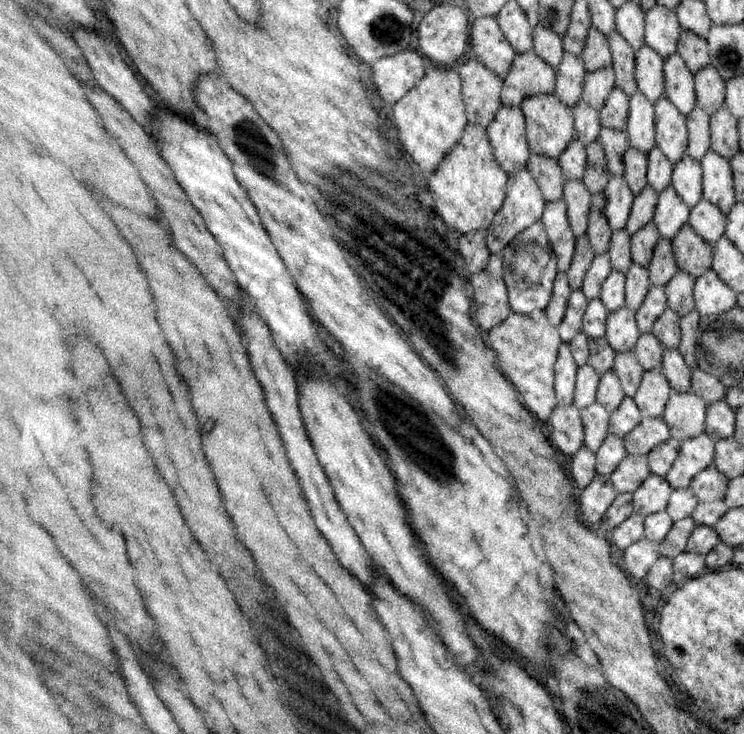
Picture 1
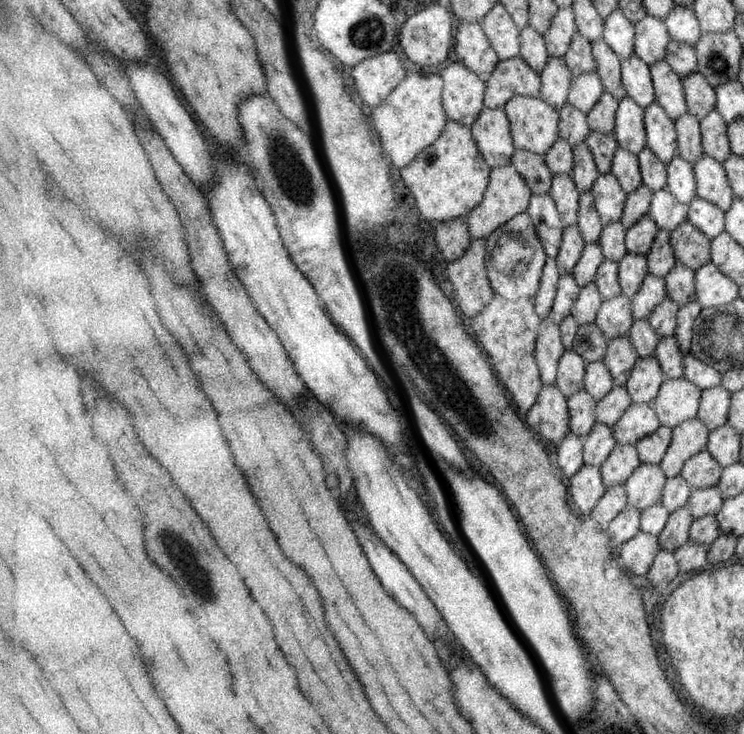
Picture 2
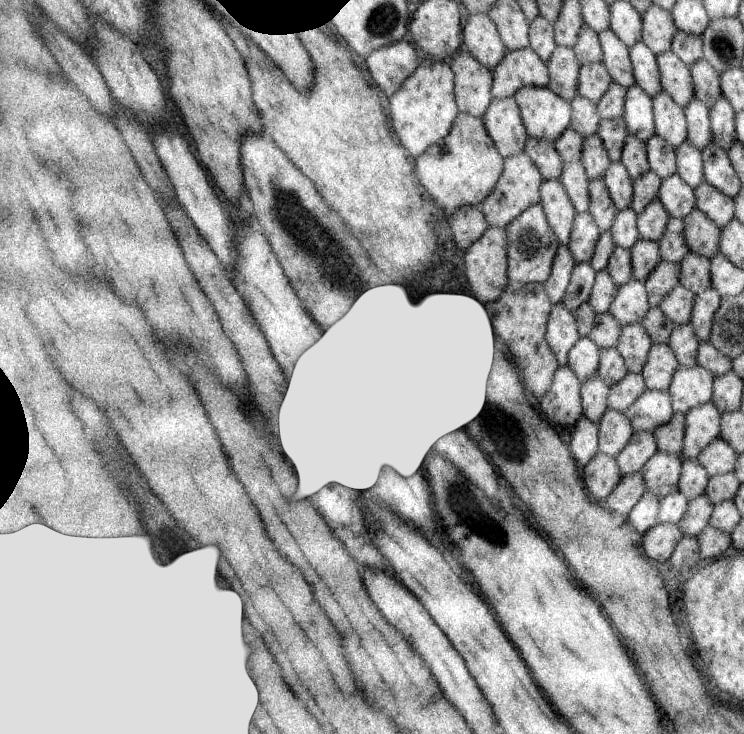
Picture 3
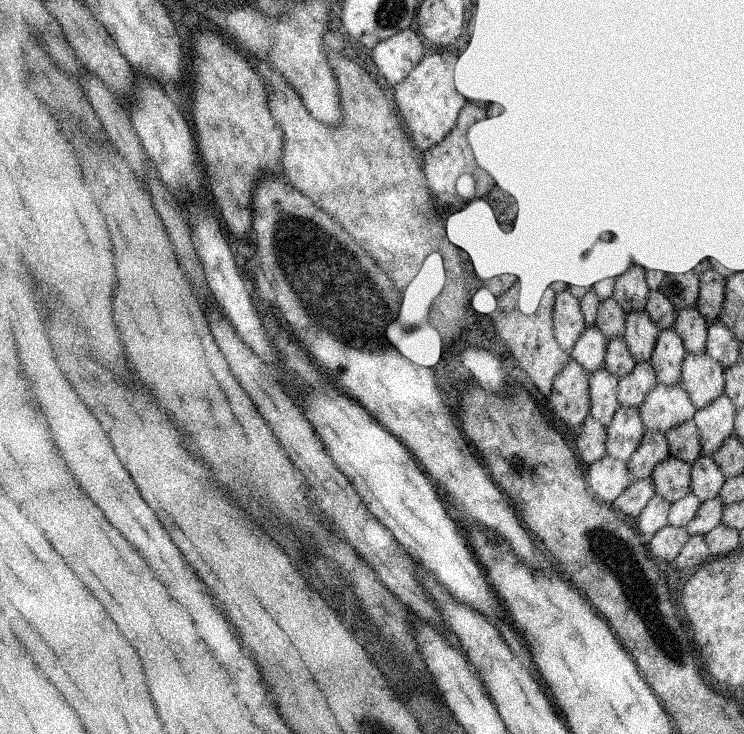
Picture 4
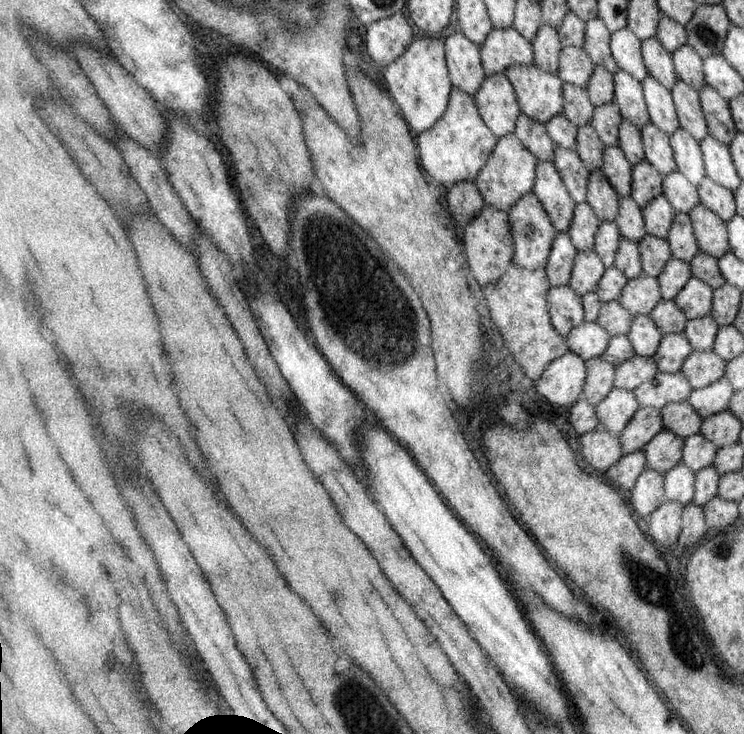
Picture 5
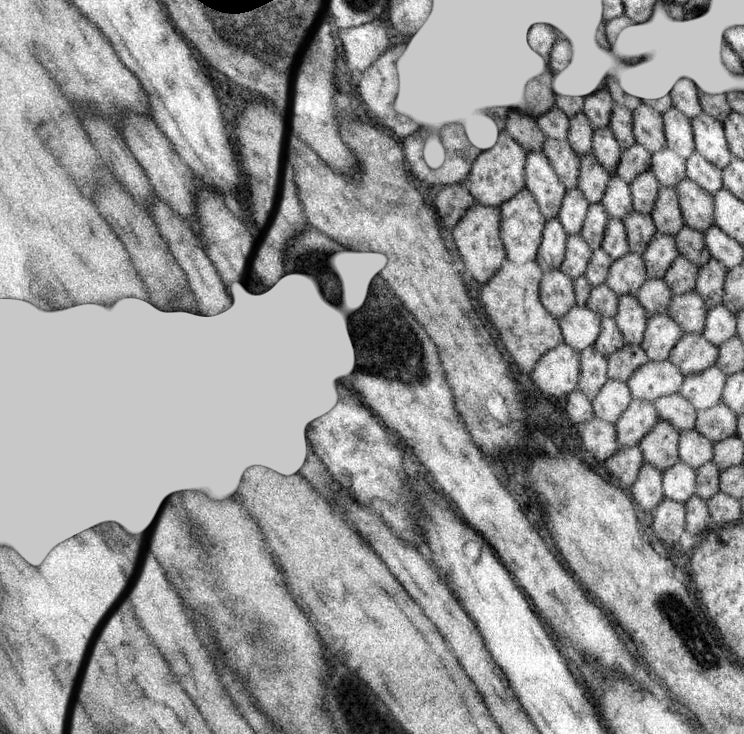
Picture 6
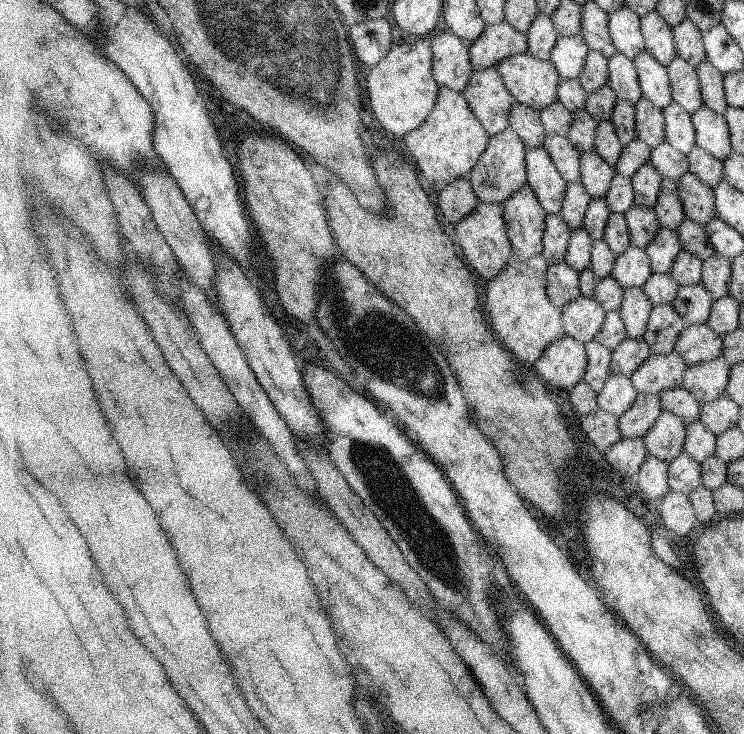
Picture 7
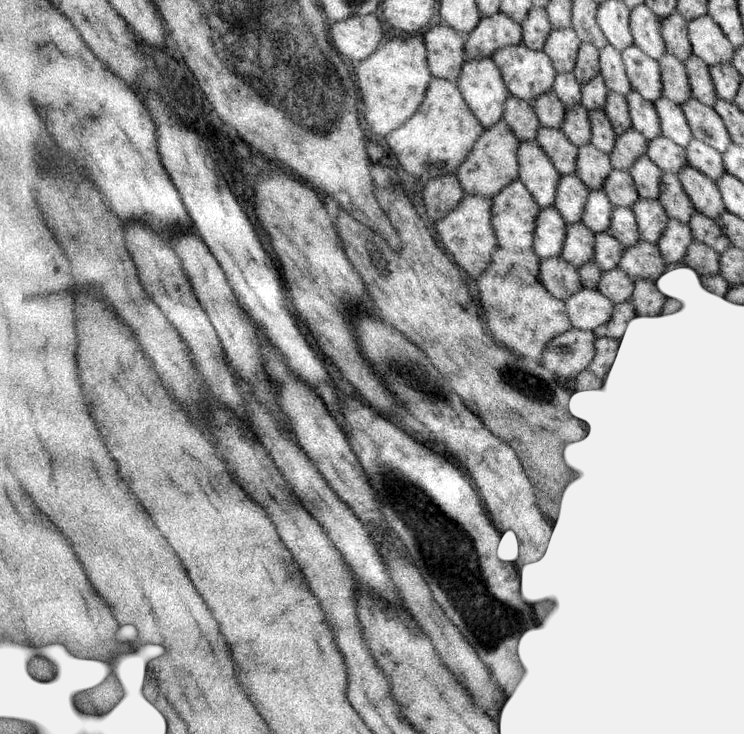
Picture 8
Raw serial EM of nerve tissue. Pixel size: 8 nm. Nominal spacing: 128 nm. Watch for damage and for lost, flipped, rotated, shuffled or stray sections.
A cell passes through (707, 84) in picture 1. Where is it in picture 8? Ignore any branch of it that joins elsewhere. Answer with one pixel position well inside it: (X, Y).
(676, 27)

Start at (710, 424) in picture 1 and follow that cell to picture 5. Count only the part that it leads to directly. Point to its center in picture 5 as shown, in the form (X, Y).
(741, 371)

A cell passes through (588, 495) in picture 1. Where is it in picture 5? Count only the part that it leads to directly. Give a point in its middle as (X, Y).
(603, 451)

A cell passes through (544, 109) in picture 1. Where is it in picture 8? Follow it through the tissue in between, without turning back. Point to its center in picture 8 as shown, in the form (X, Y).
(528, 74)

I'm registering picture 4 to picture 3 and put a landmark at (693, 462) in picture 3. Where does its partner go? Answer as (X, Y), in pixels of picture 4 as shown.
(703, 474)

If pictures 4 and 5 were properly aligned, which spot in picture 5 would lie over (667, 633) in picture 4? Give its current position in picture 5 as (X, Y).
(669, 632)

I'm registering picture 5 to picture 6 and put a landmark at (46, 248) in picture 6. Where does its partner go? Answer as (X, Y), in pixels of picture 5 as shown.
(42, 239)

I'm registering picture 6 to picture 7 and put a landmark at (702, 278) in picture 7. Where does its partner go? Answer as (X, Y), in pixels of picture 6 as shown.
(697, 276)

